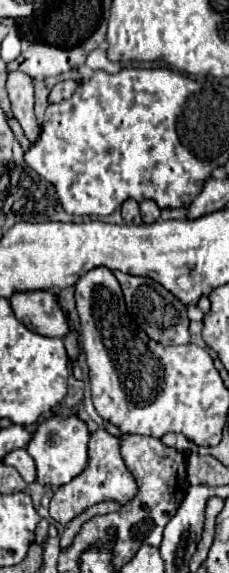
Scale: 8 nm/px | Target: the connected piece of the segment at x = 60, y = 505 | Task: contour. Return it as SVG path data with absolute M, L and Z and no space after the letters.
M97 429L91 433L91 439L89 439L89 463L87 463L87 467L71 483L61 485L53 493L49 513L51 513L55 523L65 527L71 519L81 515L91 505L105 503L105 501L117 501L117 503L125 505L135 497L135 493L137 493L137 485L135 485L133 475L129 473L129 469L125 467L125 463L121 459L119 439L113 437L111 433L107 433L105 429Z

